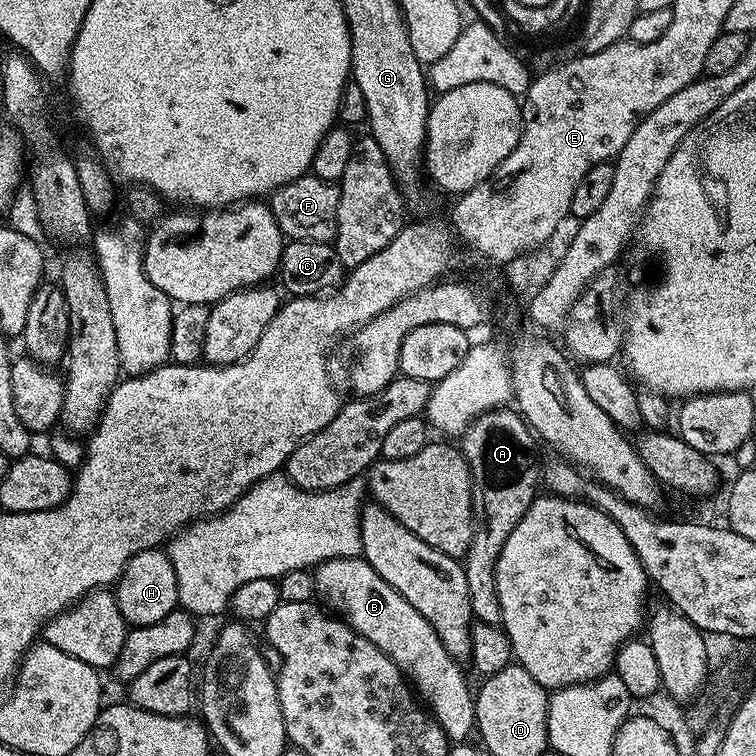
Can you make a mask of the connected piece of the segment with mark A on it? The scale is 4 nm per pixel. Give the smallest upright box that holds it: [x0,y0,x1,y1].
[458,406,538,625]

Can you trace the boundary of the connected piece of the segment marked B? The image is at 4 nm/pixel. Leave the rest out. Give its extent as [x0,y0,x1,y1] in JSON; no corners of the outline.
[314,556,476,741]

